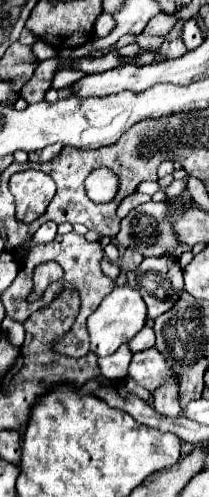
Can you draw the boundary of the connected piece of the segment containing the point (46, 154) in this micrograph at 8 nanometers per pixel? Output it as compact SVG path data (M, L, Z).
M56 143L50 146L47 146L41 150L38 150L39 156L38 156L38 162L37 163L46 163L51 160L53 160L55 157L57 157L57 153L61 151L61 143Z

